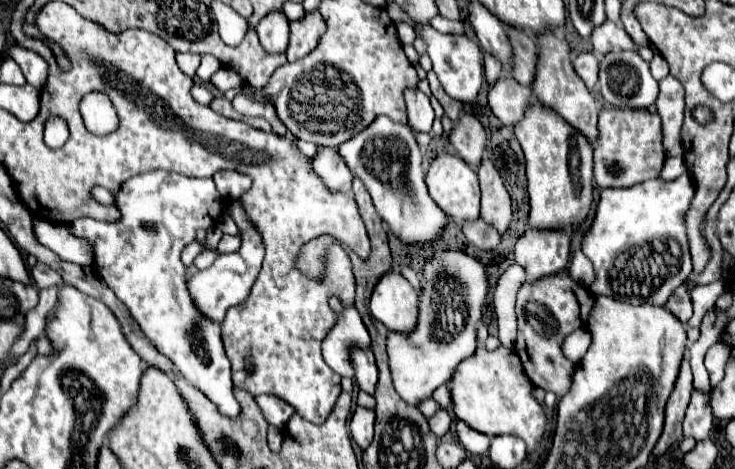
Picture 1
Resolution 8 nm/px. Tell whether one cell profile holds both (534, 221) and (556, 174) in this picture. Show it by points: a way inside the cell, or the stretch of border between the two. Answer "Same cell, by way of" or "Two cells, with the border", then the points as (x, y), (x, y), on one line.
Same cell, by way of (540, 205)

